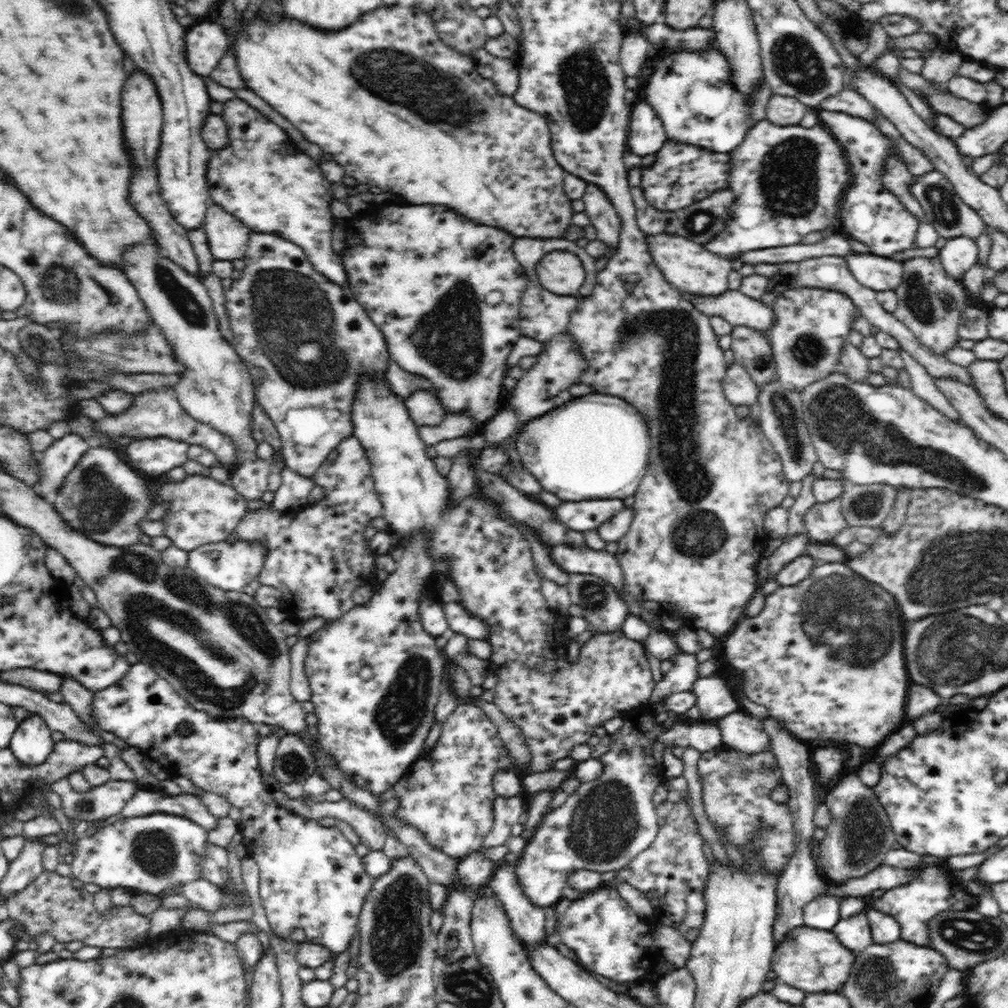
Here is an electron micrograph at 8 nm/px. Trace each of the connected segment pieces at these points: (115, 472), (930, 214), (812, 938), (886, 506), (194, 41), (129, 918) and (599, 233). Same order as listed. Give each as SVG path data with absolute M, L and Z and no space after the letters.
M95 445L82 454L82 458L76 462L76 466L70 470L70 474L64 478L53 505L60 517L80 534L93 538L100 544L125 548L138 544L140 534L143 533L138 522L148 520L148 513L155 504L145 475L126 464L114 447Z
M938 170L930 171L921 177L914 177L910 184L910 194L914 195L920 206L924 209L927 220L932 223L939 236L945 239L966 238L977 239L985 232L986 224L982 217L974 209L956 194L954 185L946 178L946 175Z
M799 926L789 930L782 942L776 945L771 969L777 981L793 986L804 993L834 993L841 990L848 978L856 952L842 946L832 930L818 930Z
M851 484L841 494L841 508L847 526L880 527L894 506L897 487L888 484Z
M218 21L195 23L187 29L186 58L190 68L200 76L209 76L230 46L230 39Z
M44 871L20 892L6 902L8 916L23 926L27 939L38 938L38 934L49 932L56 942L78 940L94 948L137 948L138 940L151 937L150 918L136 913L132 907L112 906L112 912L100 914L93 903L93 894L86 889L74 888L72 877L62 876L56 871Z
M588 182L582 196L590 225L596 229L596 239L616 252L619 246L621 222L614 205L605 196L605 192L595 184Z

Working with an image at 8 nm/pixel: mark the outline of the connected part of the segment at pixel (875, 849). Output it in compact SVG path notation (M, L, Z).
M849 774L839 784L831 785L827 788L827 795L824 803L832 815L830 824L827 825L827 832L820 841L820 866L824 870L824 878L834 885L844 885L852 878L862 878L874 868L884 865L886 854L892 849L895 841L895 834L887 815L886 808L876 799L876 794L872 788L865 786L856 774Z

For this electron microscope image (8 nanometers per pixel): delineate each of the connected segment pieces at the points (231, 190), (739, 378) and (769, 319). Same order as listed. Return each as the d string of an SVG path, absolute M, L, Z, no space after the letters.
M234 97L223 102L221 117L228 129L229 143L225 147L214 149L208 159L206 174L211 203L219 204L226 212L233 214L251 232L282 236L300 246L319 274L334 284L347 287L348 275L344 269L341 253L336 253L332 248L332 229L336 223L336 218L330 211L333 182L322 175L314 159L304 153L284 129L248 105L246 101Z
M734 362L727 368L723 379L723 391L728 402L734 406L754 406L760 388L752 381L746 369Z
M739 290L724 292L722 296L701 298L700 296L685 295L698 311L706 316L719 316L735 326L748 327L755 330L768 330L775 320L773 308L741 294Z

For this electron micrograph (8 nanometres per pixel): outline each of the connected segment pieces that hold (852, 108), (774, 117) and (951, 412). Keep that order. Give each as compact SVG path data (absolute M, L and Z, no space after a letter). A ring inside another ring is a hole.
M844 88L837 95L829 96L823 100L818 109L826 109L832 112L846 112L875 124L879 112L865 99L851 88Z
M772 93L766 104L765 118L776 126L792 126L799 124L808 109L809 107L794 97Z
M898 348L900 356L905 362L905 367L909 373L911 379L911 391L925 400L928 404L931 404L936 410L939 410L942 414L945 414L949 419L958 421L958 411L948 402L945 394L942 394L941 390L933 387L931 377L927 371L919 365L919 362L906 350Z

